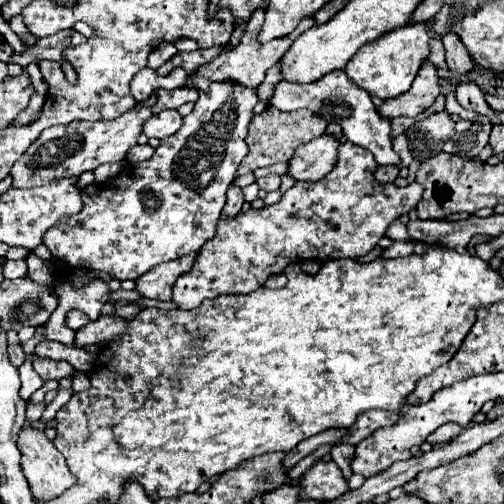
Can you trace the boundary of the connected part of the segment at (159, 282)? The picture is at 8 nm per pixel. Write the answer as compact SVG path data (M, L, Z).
M196 253L184 255L182 259L176 259L172 263L162 263L152 267L152 271L146 271L144 275L140 275L140 279L136 279L136 291L146 299L170 301L172 285L184 271L190 271L194 257Z

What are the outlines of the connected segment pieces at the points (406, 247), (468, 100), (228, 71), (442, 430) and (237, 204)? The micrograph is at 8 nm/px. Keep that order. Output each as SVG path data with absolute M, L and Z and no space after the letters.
M408 239L408 241L398 241L398 243L394 243L392 247L388 247L384 253L382 253L382 257L402 257L402 255L410 255L414 251L414 241L412 239Z
M466 81L466 83L456 85L456 99L458 99L458 103L460 103L464 109L472 109L472 111L476 111L476 113L480 113L480 115L488 115L494 125L500 123L500 121L494 117L494 111L492 111L492 109L488 107L488 103L484 101L484 93L482 93L482 89L480 89L476 83Z
M264 9L256 11L256 15L252 15L252 19L248 21L246 33L242 35L240 43L238 43L236 47L232 47L230 51L224 49L212 63L206 63L206 65L200 67L194 75L190 75L188 81L186 81L186 87L194 87L194 89L208 91L208 83L210 83L210 81L224 81L224 79L238 81L238 83L242 83L242 85L246 85L246 87L258 87L258 85L264 81L266 71L268 71L276 61L280 61L280 59L284 57L284 53L286 53L286 51L290 49L290 45L298 39L298 35L302 35L304 31L312 29L312 27L316 25L314 17L304 17L304 19L300 21L300 25L298 25L290 35L280 37L280 39L274 39L274 41L262 45L262 43L258 43L258 33L260 33L260 29L262 29L262 23L264 23Z
M456 423L442 425L442 427L438 427L434 433L430 433L430 437L428 437L428 443L432 443L432 445L448 443L448 441L452 441L454 437L458 437L462 431L464 431L464 427L460 427L460 425L456 425Z
M232 183L232 187L228 187L228 201L226 201L224 209L222 209L222 219L238 215L238 213L240 213L240 209L242 209L242 205L244 205L242 189L240 189L238 185L234 185L234 183Z

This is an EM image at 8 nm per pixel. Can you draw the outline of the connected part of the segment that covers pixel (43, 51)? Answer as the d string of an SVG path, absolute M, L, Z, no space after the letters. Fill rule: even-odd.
M64 29L56 35L38 39L34 47L30 47L28 51L24 51L22 55L12 55L10 61L26 67L32 61L40 61L40 59L52 59L52 61L60 61L62 59L62 51L70 45L70 39L76 31L74 29Z

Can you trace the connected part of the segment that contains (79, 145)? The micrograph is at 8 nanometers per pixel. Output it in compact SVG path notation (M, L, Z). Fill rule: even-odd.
M156 93L150 99L138 103L132 111L110 119L104 123L68 123L68 127L50 127L46 129L28 151L16 161L10 175L14 177L14 187L26 189L32 185L44 185L50 179L60 179L64 175L82 175L84 171L94 171L102 163L120 163L124 161L130 147L138 143L142 125L154 115L152 107L156 103Z

